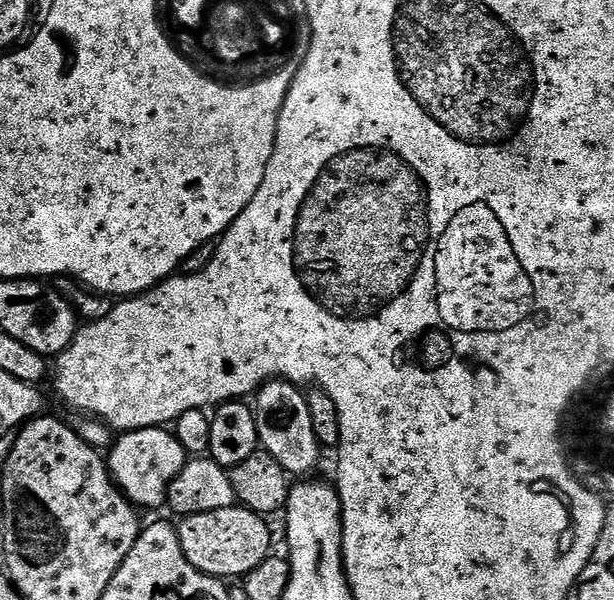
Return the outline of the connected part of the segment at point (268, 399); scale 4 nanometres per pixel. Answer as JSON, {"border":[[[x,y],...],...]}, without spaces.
{"border":[[[270,379],[256,392],[256,399],[255,414],[261,438],[260,446],[271,457],[275,457],[275,461],[279,461],[279,465],[283,465],[283,469],[291,477],[312,476],[309,474],[316,469],[323,446],[316,439],[306,392],[287,379]]]}

